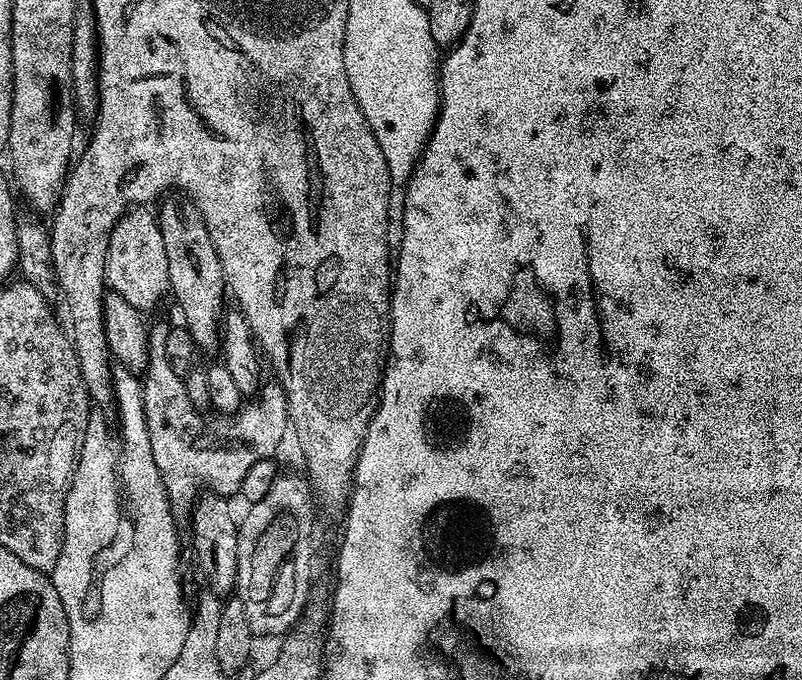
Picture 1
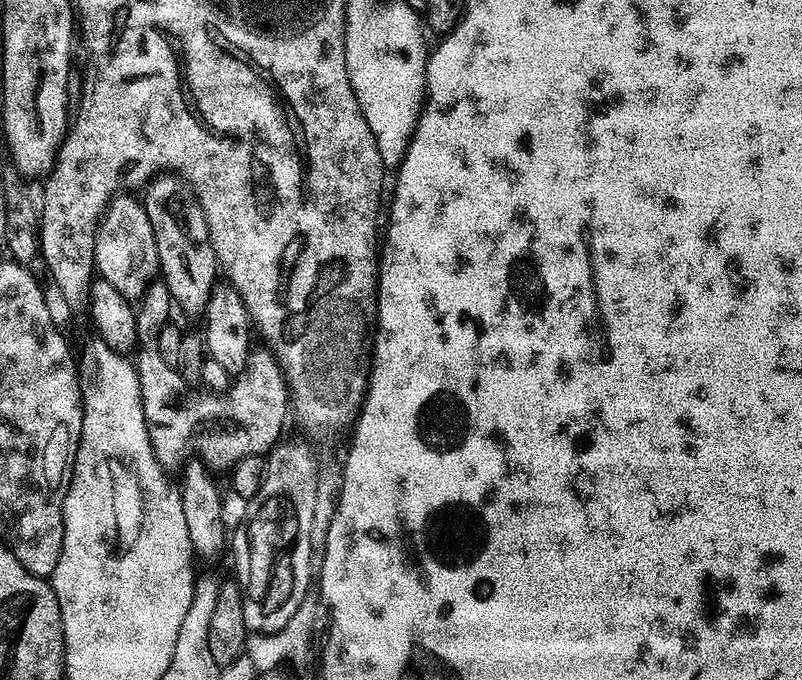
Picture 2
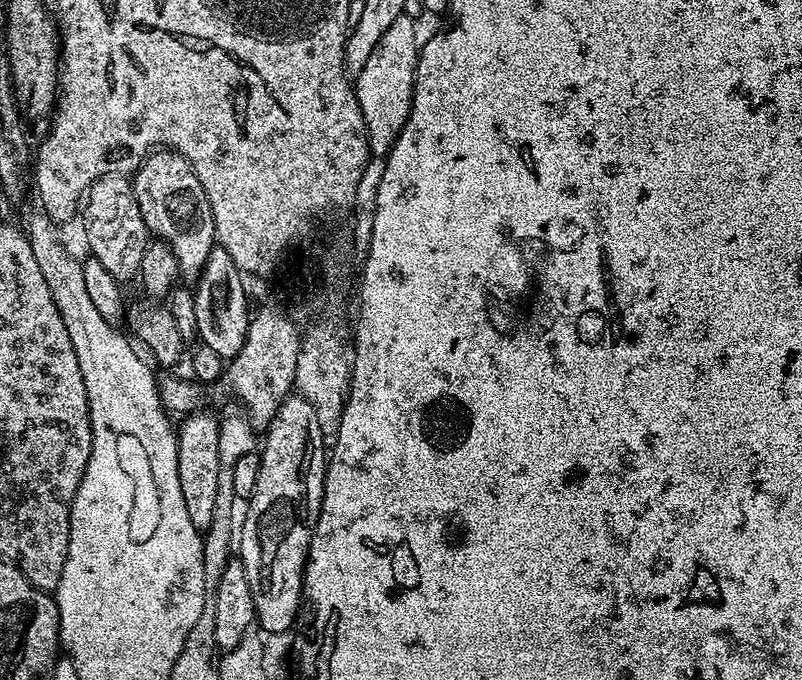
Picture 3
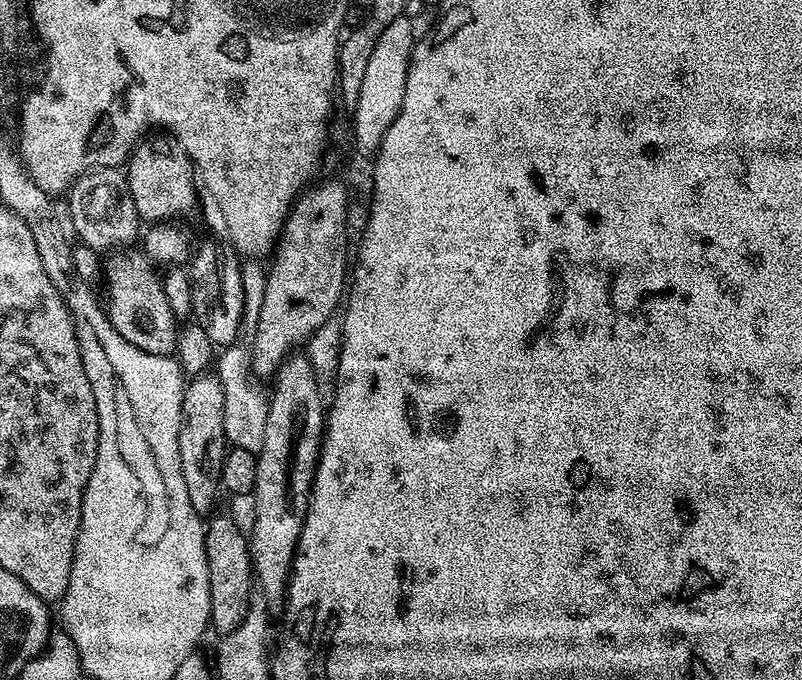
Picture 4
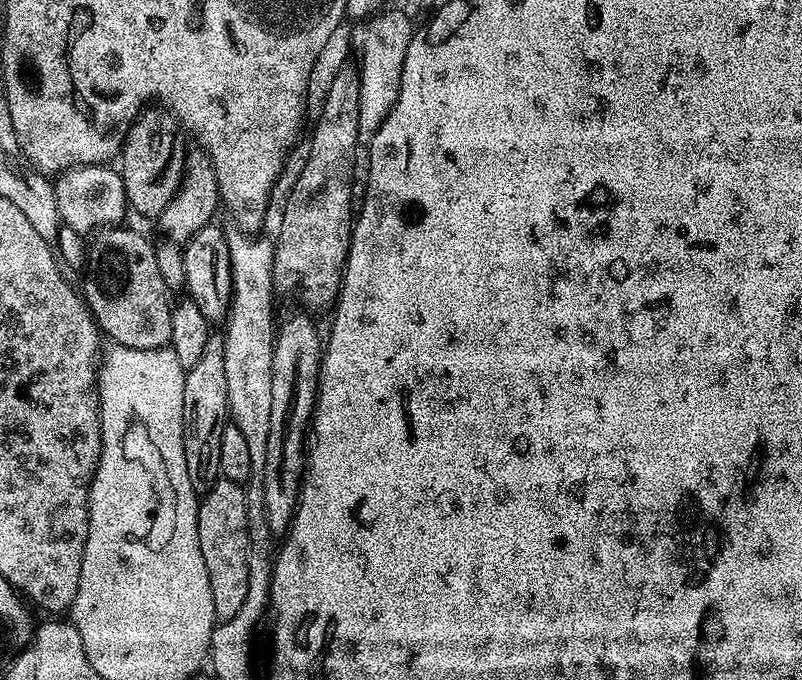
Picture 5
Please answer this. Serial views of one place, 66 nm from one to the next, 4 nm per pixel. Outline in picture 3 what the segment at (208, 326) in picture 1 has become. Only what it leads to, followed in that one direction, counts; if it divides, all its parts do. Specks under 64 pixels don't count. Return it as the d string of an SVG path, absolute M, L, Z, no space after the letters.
M153 150L148 153L143 164L136 169L131 177L132 193L138 202L138 210L142 210L142 222L146 222L149 233L155 239L164 240L174 250L178 258L180 276L189 282L199 280L206 266L206 258L210 258L210 250L217 247L214 214L210 210L210 202L206 198L206 190L202 190L202 182L194 174L190 162L184 156L179 156L175 150Z

